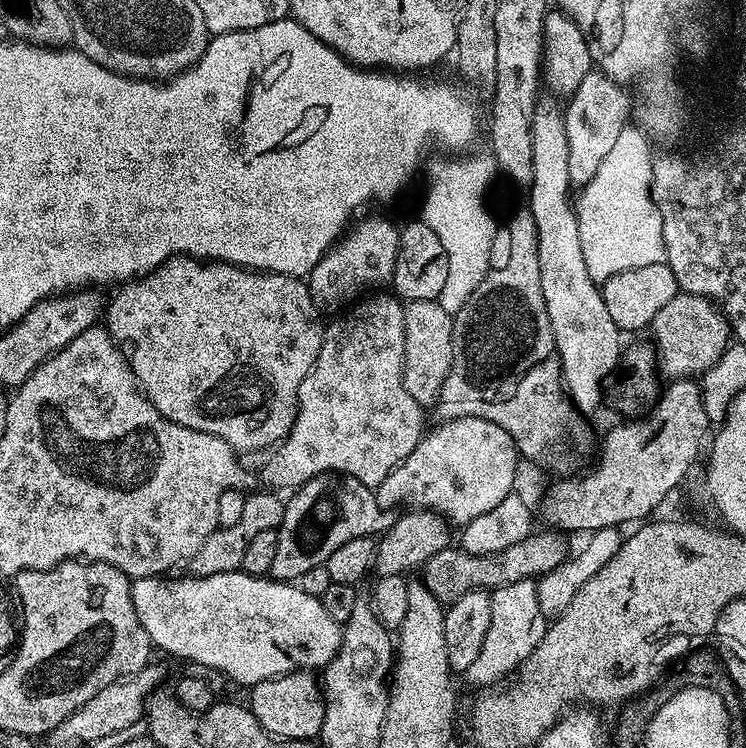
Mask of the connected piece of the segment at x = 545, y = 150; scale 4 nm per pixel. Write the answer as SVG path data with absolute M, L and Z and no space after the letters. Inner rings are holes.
M537 103L530 142L534 145L534 166L526 206L532 212L538 234L542 298L546 298L546 314L550 314L550 326L554 330L563 387L573 405L587 414L600 404L600 383L621 363L622 333L606 310L603 291L592 285L594 277L586 270L576 209L573 201L568 201L570 146L566 143L564 114L559 107Z

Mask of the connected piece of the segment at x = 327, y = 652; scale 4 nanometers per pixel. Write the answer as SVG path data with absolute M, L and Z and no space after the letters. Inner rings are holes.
M243 570L226 574L210 574L199 578L191 574L185 576L185 580L168 580L172 578L164 576L138 576L132 580L132 601L134 610L138 614L138 622L142 622L146 634L159 651L161 648L162 651L169 652L170 655L177 656L180 660L193 660L194 663L201 664L204 668L217 668L222 675L229 676L234 683L245 684L245 686L251 686L263 680L273 680L275 676L285 676L287 672L323 670L335 656L340 644L342 625L334 622L334 618L330 618L330 614L326 614L318 596L306 594L295 583L277 582L271 578L257 578Z

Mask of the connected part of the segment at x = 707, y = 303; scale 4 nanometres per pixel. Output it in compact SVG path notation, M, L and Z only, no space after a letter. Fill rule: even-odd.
M677 292L658 314L654 314L650 332L656 335L658 368L668 378L700 378L723 356L730 345L730 327L721 309L711 300L688 292Z

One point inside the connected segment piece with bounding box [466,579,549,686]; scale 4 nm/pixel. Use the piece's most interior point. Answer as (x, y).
(517, 623)

